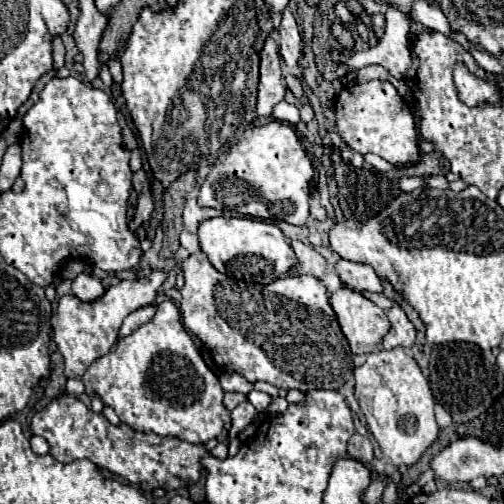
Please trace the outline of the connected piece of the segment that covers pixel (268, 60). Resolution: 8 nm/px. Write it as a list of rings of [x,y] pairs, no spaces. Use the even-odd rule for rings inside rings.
[[[269,36],[260,52],[259,86],[257,86],[257,116],[271,116],[271,108],[283,100],[285,86],[281,84],[279,44]]]

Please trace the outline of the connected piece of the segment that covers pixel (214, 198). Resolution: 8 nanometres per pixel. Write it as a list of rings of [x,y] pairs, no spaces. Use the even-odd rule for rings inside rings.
[[[269,122],[257,126],[251,136],[237,144],[223,162],[217,162],[197,192],[197,204],[229,210],[261,220],[285,220],[289,224],[305,224],[309,218],[309,194],[311,178],[315,170],[305,154],[299,136],[293,126],[283,122]],[[239,186],[255,186],[249,192],[239,192]],[[257,190],[257,194],[255,194]]]

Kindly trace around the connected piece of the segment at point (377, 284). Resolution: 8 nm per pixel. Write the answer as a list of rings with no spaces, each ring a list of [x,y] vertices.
[[[349,260],[337,262],[337,274],[339,278],[353,290],[369,290],[369,292],[383,292],[381,278],[375,274],[375,270],[369,264],[357,264]]]

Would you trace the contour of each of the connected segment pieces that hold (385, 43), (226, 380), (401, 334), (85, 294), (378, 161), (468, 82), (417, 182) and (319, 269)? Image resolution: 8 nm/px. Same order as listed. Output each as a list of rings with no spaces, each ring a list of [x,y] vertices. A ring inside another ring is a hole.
[[[389,8],[387,14],[387,30],[385,36],[375,44],[375,48],[347,54],[343,50],[331,50],[331,62],[337,66],[345,66],[349,70],[361,70],[369,64],[381,64],[387,68],[395,78],[405,78],[409,66],[411,66],[411,54],[407,48],[407,32],[409,32],[409,20],[407,16],[397,10]]]
[[[223,372],[219,376],[221,388],[223,392],[241,392],[241,394],[249,394],[253,390],[253,384],[247,382],[243,376],[239,374],[231,374],[231,372]]]
[[[393,304],[393,308],[387,310],[387,316],[391,320],[391,330],[387,332],[387,336],[383,338],[383,348],[411,348],[415,342],[415,326],[409,322],[409,318],[405,316],[403,308],[399,304]]]
[[[79,274],[75,280],[73,280],[73,294],[85,302],[89,300],[97,300],[101,294],[105,292],[101,280],[93,274]]]
[[[367,153],[363,157],[365,162],[372,165],[378,171],[390,171],[396,168],[393,166],[393,164],[387,162],[386,160],[383,160],[380,156],[377,156],[375,154]]]
[[[457,64],[455,72],[453,72],[453,78],[455,78],[455,86],[459,90],[459,98],[467,104],[467,106],[477,106],[481,102],[493,102],[497,104],[499,102],[499,88],[497,84],[491,80],[479,80],[475,78],[463,64]]]
[[[401,178],[401,180],[399,180],[399,188],[401,188],[403,192],[411,192],[411,190],[415,190],[415,188],[425,188],[425,190],[429,190],[425,178]]]
[[[293,242],[293,250],[295,250],[299,262],[289,270],[291,276],[311,274],[315,278],[323,278],[327,262],[325,262],[325,258],[313,246],[305,246],[301,242]]]

